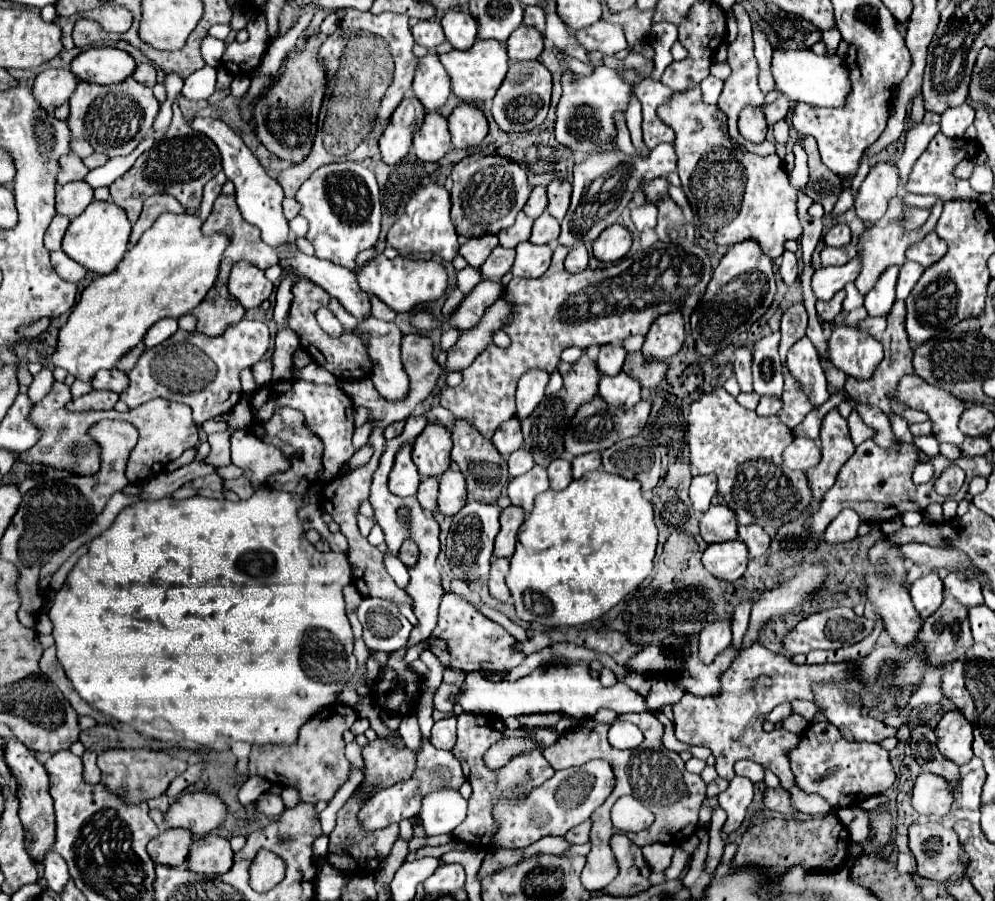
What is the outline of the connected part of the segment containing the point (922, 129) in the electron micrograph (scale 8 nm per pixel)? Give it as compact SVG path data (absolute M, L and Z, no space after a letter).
M918 123L912 125L910 129L906 129L906 149L902 153L902 157L898 159L896 167L900 171L900 185L906 183L910 167L914 165L916 157L922 153L922 149L926 149L928 141L940 131L938 125L926 125L926 123Z

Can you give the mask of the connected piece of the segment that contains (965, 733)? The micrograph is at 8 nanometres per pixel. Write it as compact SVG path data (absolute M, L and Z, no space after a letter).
M960 709L948 711L936 725L936 747L944 757L956 765L964 765L972 759L972 725Z

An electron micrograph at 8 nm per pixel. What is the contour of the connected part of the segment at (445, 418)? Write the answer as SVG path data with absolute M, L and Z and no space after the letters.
M440 405L432 406L430 415L433 419L436 418L439 423L442 423L449 430L452 429L456 419L452 412Z

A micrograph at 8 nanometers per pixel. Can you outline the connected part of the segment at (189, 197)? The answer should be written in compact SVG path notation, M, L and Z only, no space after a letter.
M178 109L178 115L174 113L168 131L162 137L158 137L154 145L136 159L136 165L132 165L128 173L124 173L110 185L110 195L112 201L126 211L130 223L136 223L144 199L162 191L174 195L186 211L194 213L200 207L202 187L220 171L222 171L222 159L218 147L206 135L192 131Z

